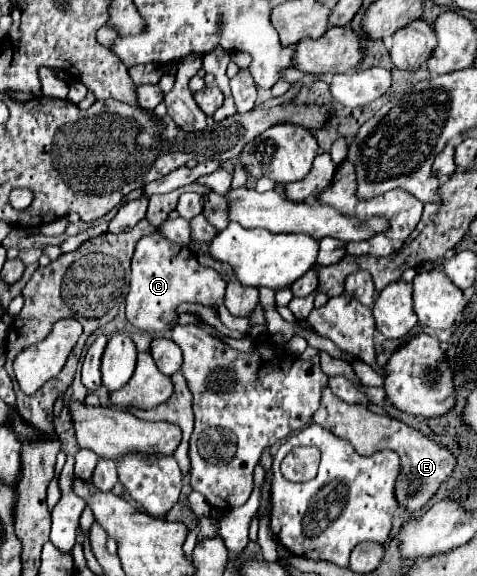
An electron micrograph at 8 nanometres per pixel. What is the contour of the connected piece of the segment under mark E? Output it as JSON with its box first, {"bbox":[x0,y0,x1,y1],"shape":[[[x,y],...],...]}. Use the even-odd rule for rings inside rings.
{"bbox":[313,387,457,513],"shape":[[[329,387],[323,389],[321,409],[313,415],[313,423],[319,423],[321,427],[329,429],[333,435],[353,443],[353,447],[359,455],[373,455],[373,453],[385,451],[385,449],[395,451],[401,459],[401,479],[397,479],[397,483],[395,483],[395,497],[397,497],[397,503],[409,513],[425,507],[431,501],[431,497],[437,493],[439,485],[451,477],[451,473],[455,471],[455,465],[457,465],[457,459],[451,455],[449,449],[435,443],[421,431],[415,431],[397,419],[379,417],[365,407],[339,401],[329,391]]]}

